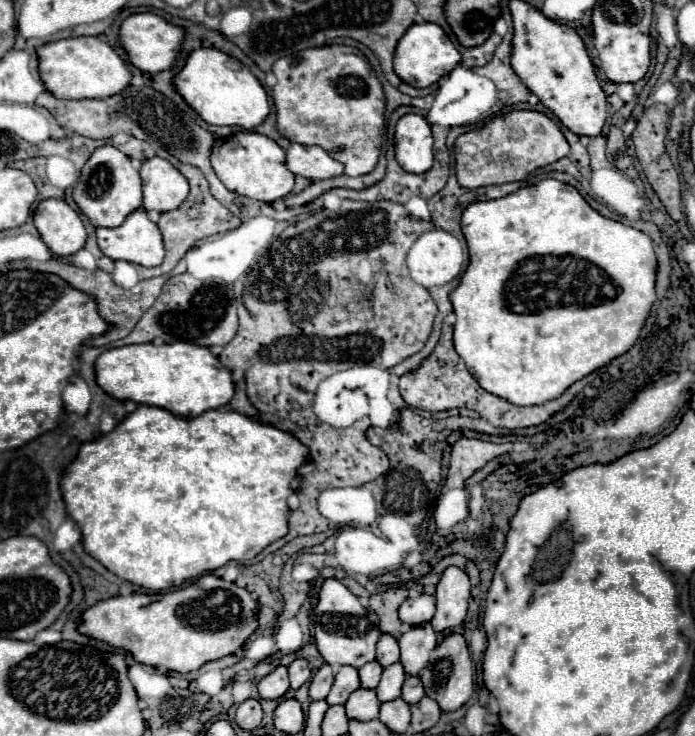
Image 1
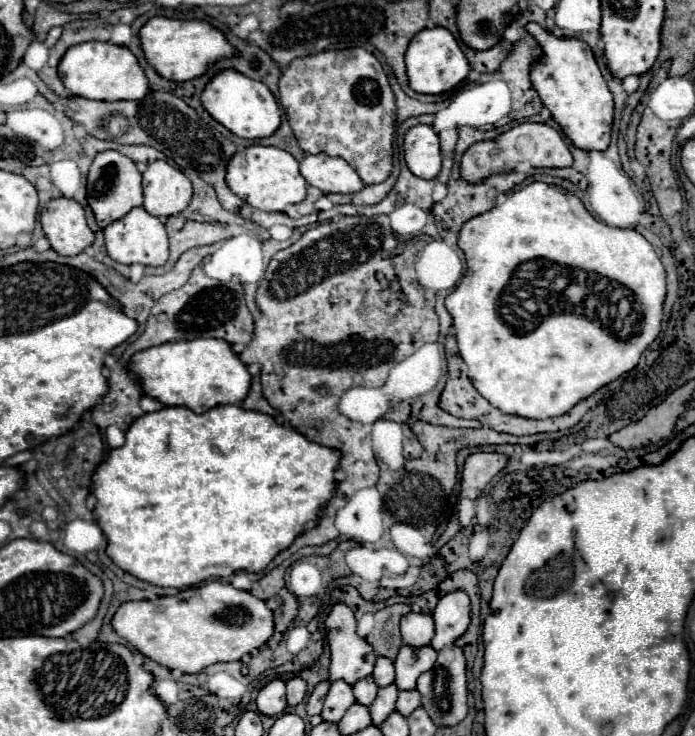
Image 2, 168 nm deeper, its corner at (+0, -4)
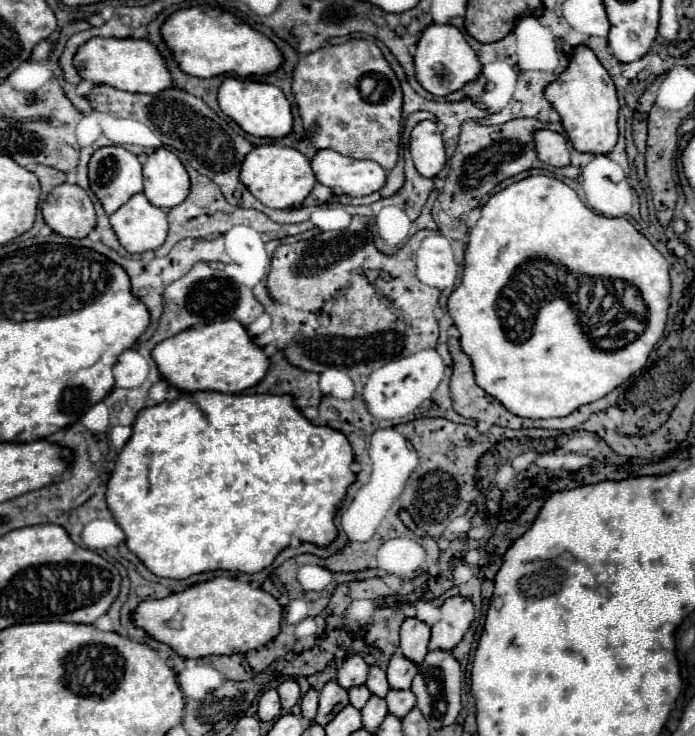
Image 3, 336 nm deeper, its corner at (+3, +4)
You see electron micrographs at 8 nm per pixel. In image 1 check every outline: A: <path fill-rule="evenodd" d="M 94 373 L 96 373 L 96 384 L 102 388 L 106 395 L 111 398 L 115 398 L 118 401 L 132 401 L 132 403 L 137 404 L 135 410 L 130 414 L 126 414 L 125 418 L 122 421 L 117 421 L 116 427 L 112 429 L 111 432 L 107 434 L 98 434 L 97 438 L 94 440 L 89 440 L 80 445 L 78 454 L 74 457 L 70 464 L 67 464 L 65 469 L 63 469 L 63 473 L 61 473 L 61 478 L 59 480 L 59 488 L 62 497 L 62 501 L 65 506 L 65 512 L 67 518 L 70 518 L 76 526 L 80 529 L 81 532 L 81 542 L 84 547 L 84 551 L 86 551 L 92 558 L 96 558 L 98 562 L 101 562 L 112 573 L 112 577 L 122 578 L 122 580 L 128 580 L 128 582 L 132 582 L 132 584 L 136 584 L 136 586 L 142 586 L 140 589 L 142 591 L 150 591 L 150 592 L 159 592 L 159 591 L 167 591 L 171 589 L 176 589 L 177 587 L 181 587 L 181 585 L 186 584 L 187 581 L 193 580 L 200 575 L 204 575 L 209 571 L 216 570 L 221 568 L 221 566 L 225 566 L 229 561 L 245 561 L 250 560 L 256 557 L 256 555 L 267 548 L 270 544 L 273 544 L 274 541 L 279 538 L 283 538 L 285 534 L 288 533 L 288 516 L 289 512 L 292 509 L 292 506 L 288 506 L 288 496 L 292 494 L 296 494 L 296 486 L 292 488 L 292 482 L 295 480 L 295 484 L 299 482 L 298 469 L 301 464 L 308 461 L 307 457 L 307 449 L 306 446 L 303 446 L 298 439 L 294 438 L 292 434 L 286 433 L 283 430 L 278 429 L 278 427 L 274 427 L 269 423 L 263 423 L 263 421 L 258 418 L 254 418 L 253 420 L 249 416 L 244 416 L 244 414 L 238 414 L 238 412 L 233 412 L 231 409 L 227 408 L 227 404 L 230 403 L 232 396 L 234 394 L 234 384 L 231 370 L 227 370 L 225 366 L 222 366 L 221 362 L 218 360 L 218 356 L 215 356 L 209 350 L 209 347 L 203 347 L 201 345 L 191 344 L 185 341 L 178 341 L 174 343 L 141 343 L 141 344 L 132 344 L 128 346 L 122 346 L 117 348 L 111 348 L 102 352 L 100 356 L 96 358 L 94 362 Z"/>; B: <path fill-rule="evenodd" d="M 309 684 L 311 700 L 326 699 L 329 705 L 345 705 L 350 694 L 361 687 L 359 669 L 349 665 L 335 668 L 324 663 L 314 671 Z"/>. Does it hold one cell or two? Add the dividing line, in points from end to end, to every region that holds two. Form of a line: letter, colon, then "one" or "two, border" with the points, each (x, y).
A: two, border (137, 406), (156, 405), (177, 417), (187, 418), (208, 409), (226, 407)
B: two, border (336, 668), (331, 687), (325, 698)

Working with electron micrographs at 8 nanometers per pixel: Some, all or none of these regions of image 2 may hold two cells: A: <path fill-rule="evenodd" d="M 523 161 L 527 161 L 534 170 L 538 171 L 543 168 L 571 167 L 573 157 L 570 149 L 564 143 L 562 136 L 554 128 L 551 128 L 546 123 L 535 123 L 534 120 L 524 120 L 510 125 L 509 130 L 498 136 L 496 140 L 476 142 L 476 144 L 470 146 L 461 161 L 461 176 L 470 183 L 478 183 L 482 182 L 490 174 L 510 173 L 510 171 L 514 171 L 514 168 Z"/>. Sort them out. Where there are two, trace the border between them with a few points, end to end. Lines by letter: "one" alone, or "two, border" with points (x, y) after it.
A: one

